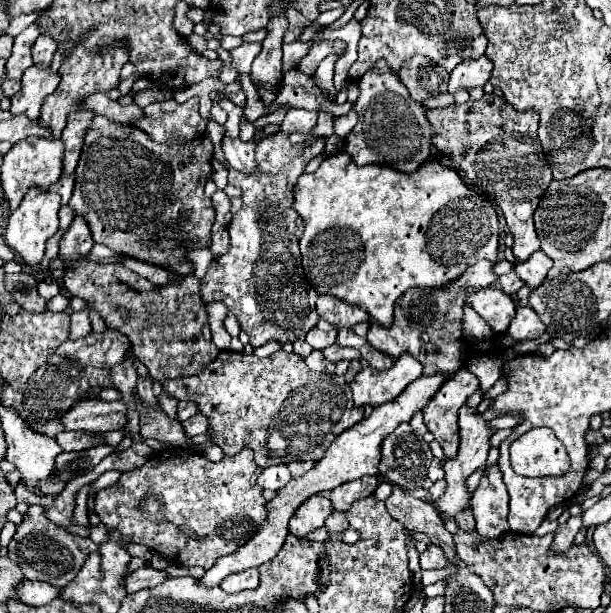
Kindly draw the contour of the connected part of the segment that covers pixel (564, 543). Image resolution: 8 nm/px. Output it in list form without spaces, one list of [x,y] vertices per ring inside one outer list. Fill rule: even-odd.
[[[571,516],[569,522],[565,522],[563,526],[557,528],[555,536],[553,536],[553,552],[567,552],[567,548],[573,546],[573,538],[575,534],[581,530],[581,516]]]

